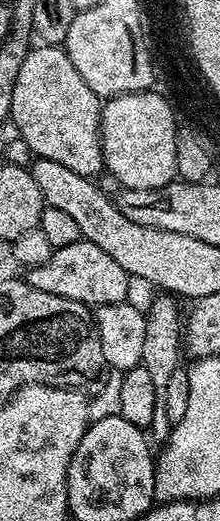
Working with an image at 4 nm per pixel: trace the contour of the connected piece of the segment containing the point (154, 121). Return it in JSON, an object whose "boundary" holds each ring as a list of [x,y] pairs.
{"boundary":[[[121,93],[102,105],[99,137],[103,147],[103,167],[123,188],[153,190],[176,179],[175,132],[171,132],[171,111],[153,94]]]}

